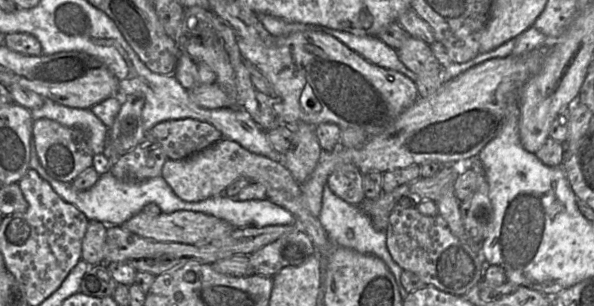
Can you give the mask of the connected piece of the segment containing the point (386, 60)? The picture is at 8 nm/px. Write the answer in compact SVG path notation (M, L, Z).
M317 26L317 30L332 35L349 49L353 50L372 64L400 72L412 81L416 80L417 74L406 68L400 61L397 51L386 45L378 37L358 36L321 26Z

